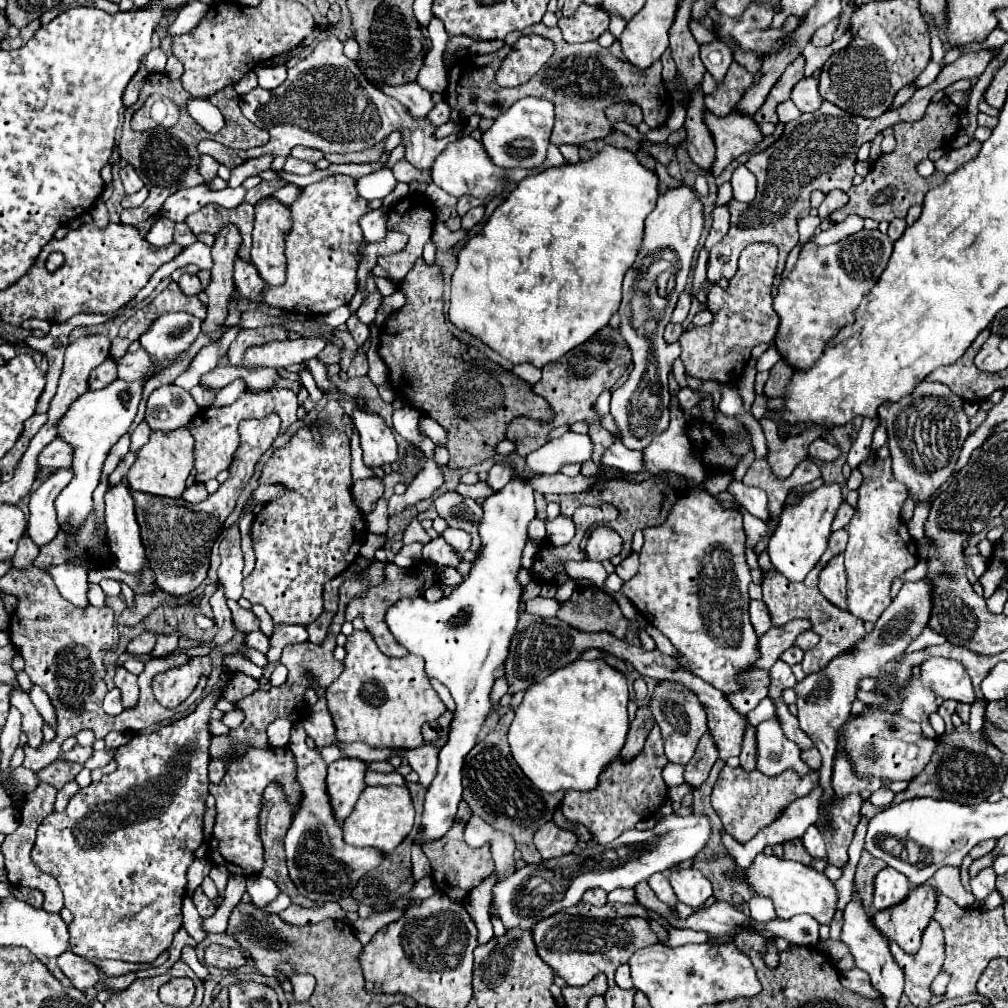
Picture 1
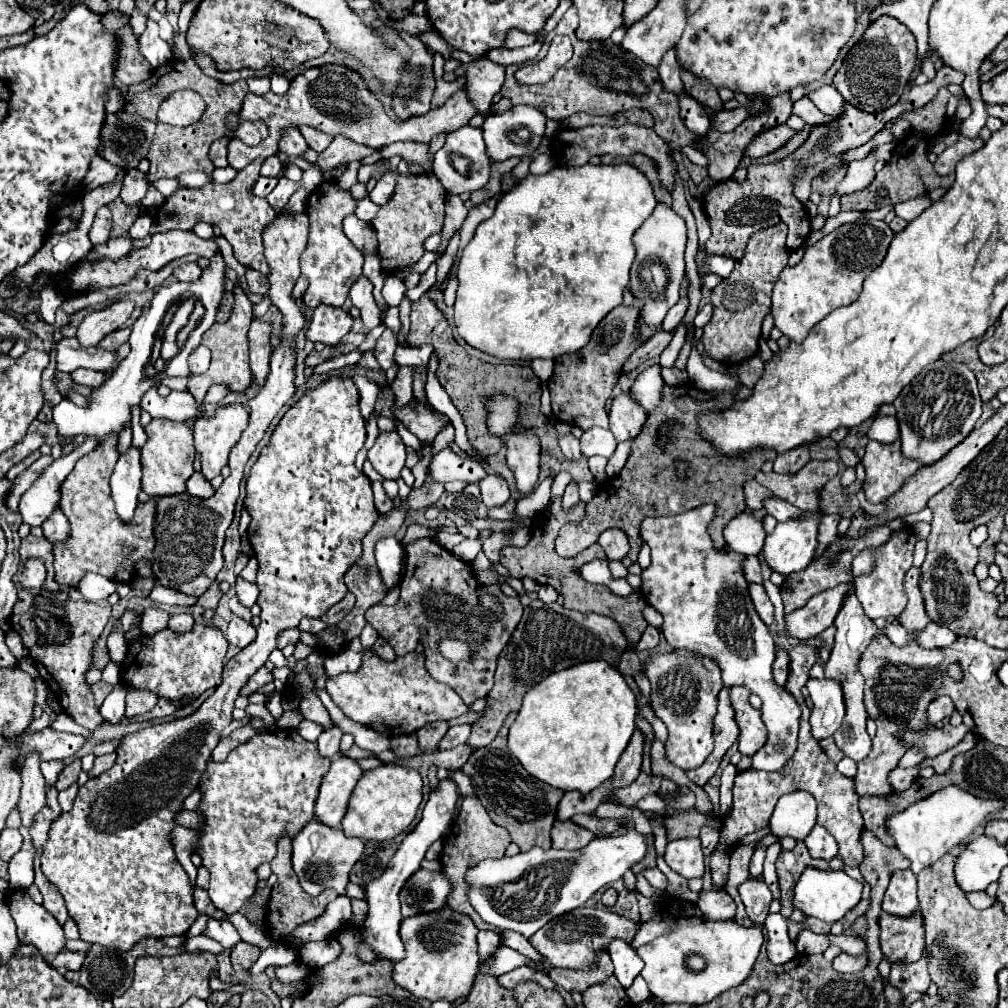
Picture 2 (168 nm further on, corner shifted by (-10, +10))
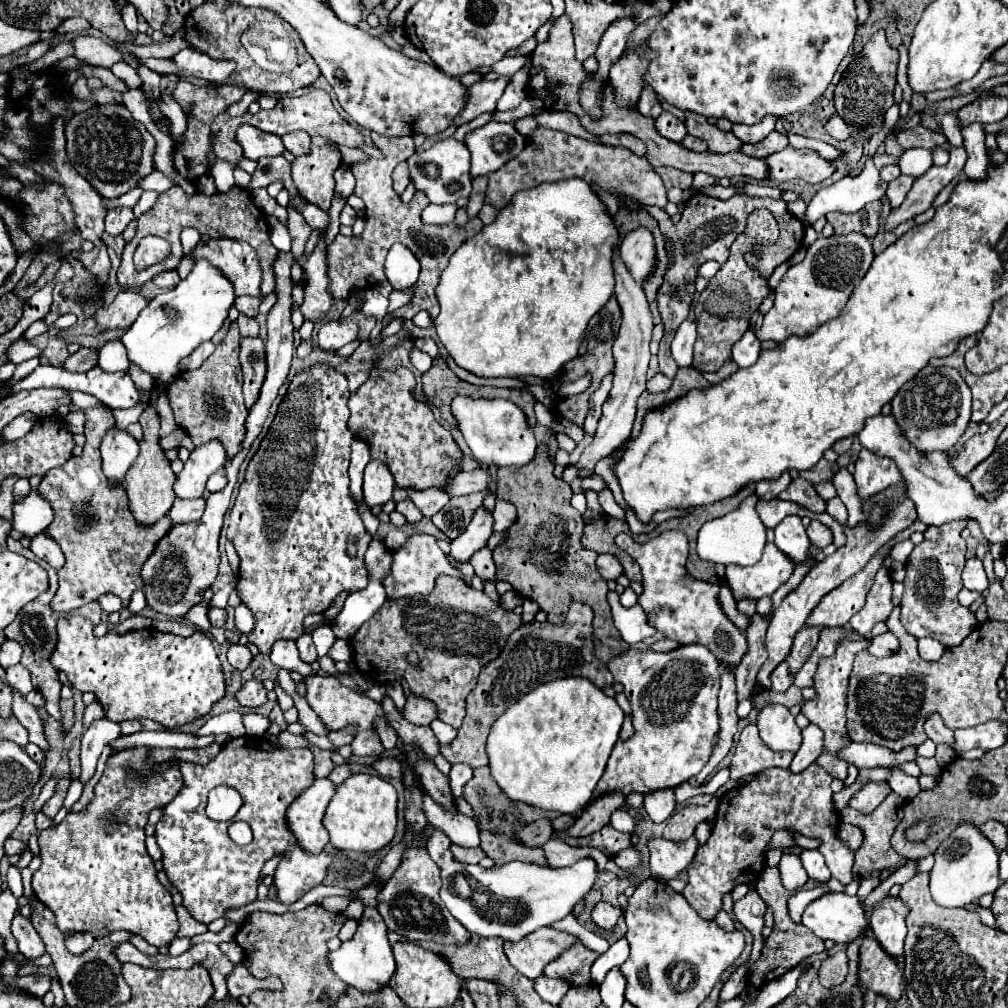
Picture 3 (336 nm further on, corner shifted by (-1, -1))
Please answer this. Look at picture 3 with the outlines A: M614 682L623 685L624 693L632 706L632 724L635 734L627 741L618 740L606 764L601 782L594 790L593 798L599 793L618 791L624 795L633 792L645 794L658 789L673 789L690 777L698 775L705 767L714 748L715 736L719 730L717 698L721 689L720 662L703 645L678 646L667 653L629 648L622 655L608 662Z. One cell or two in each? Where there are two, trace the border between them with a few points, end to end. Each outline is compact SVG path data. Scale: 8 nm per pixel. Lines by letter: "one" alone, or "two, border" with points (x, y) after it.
A: one

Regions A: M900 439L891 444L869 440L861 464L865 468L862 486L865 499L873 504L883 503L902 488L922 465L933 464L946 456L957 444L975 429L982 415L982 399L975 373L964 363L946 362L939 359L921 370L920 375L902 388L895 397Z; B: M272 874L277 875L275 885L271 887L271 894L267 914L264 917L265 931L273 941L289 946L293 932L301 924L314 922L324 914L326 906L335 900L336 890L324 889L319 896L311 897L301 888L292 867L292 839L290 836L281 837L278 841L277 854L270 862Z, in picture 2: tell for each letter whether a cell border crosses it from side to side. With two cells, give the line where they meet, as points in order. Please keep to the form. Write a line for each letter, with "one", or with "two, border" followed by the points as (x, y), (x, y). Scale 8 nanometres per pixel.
A: two, border (900, 439), (900, 450), (907, 457), (915, 458), (921, 465)
B: one

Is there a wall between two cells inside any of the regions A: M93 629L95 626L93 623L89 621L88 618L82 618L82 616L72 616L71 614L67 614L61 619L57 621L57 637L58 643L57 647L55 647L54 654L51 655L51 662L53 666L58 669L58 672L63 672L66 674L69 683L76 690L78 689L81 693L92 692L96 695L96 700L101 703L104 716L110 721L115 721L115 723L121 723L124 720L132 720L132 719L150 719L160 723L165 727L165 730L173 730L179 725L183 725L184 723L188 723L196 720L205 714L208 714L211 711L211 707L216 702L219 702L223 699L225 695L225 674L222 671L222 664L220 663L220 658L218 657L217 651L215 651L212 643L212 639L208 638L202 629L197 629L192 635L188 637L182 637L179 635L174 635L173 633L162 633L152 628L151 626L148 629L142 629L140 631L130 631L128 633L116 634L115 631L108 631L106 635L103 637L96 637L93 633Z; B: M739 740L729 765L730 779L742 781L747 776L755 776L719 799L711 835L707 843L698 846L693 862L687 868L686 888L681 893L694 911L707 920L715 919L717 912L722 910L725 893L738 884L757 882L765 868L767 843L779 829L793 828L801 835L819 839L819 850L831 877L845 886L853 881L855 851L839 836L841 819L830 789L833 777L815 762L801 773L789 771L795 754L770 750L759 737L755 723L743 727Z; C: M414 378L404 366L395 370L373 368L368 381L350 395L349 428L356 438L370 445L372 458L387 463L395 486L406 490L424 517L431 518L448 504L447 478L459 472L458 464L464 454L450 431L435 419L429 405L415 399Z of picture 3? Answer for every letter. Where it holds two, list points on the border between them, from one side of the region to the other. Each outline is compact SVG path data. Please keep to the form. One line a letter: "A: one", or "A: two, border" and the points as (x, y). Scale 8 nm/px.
A: one
B: two, border (788, 768), (774, 766), (754, 774)
C: two, border (405, 489), (408, 486), (420, 489), (440, 486), (444, 489)

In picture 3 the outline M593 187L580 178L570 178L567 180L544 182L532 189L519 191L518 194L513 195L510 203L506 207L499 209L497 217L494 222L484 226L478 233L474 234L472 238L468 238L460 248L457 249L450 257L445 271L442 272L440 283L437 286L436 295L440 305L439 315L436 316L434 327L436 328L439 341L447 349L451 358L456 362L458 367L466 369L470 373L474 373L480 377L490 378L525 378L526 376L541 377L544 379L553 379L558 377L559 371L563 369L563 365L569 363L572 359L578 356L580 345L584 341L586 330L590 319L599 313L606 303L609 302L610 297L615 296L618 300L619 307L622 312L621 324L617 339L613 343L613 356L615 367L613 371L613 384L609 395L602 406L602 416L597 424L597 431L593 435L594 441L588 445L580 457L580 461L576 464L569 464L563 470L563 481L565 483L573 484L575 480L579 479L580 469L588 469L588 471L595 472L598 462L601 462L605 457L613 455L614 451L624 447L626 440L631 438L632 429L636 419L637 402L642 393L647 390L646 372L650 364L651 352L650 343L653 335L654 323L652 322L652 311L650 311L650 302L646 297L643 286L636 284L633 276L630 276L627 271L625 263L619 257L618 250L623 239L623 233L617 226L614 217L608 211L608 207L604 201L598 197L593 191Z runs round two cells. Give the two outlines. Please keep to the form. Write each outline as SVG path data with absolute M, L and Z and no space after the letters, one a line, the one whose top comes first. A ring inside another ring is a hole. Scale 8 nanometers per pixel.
M580 178L544 182L532 189L519 191L513 195L506 207L499 209L494 222L484 226L472 238L468 238L450 257L445 271L442 272L436 295L440 305L439 315L436 316L434 327L439 341L447 349L458 367L466 369L480 377L490 378L525 378L526 376L553 379L558 377L563 365L578 356L580 345L584 341L590 319L599 313L615 292L614 264L615 254L623 239L623 233L617 226L614 217L608 211L604 201L593 191L593 187Z
M618 253L615 254L613 264L615 275L614 296L618 300L622 312L617 339L613 343L615 361L613 384L602 406L602 416L598 421L597 431L593 435L594 441L584 449L578 463L569 464L563 470L562 480L571 485L575 480L579 479L580 469L588 469L588 471L595 472L598 462L601 462L605 457L609 457L609 455L613 455L614 451L625 446L626 440L631 438L636 419L638 399L647 390L646 372L649 369L651 358L650 343L653 328L655 327L652 322L652 311L650 311L651 303L646 297L643 286L636 284Z

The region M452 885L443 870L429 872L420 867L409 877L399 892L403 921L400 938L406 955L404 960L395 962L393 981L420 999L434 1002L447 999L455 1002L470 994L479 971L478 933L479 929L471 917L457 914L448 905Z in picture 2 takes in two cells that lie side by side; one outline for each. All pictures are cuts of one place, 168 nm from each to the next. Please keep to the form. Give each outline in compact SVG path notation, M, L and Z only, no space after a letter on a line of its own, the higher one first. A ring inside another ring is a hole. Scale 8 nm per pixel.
M420 867L399 892L402 916L438 912L448 905L452 885L443 870L429 872Z
M449 905L438 912L403 917L400 938L406 955L404 960L394 963L393 981L413 996L430 1000L431 1003L439 999L453 1003L469 995L480 969L479 931L470 916L457 914Z

